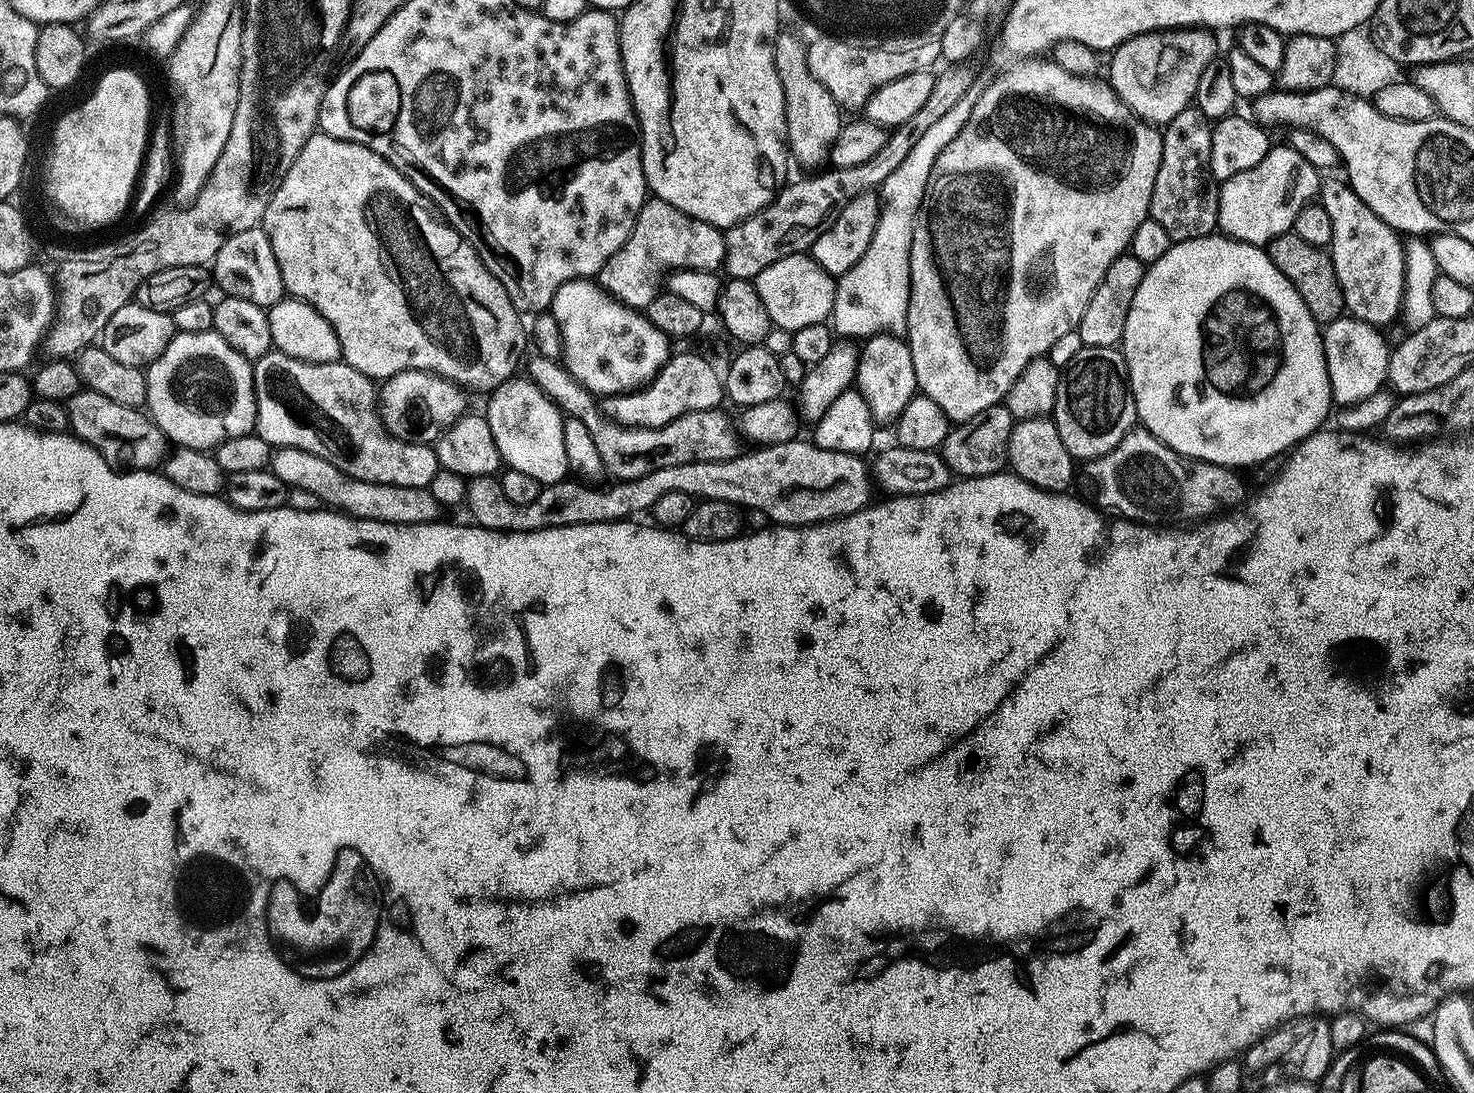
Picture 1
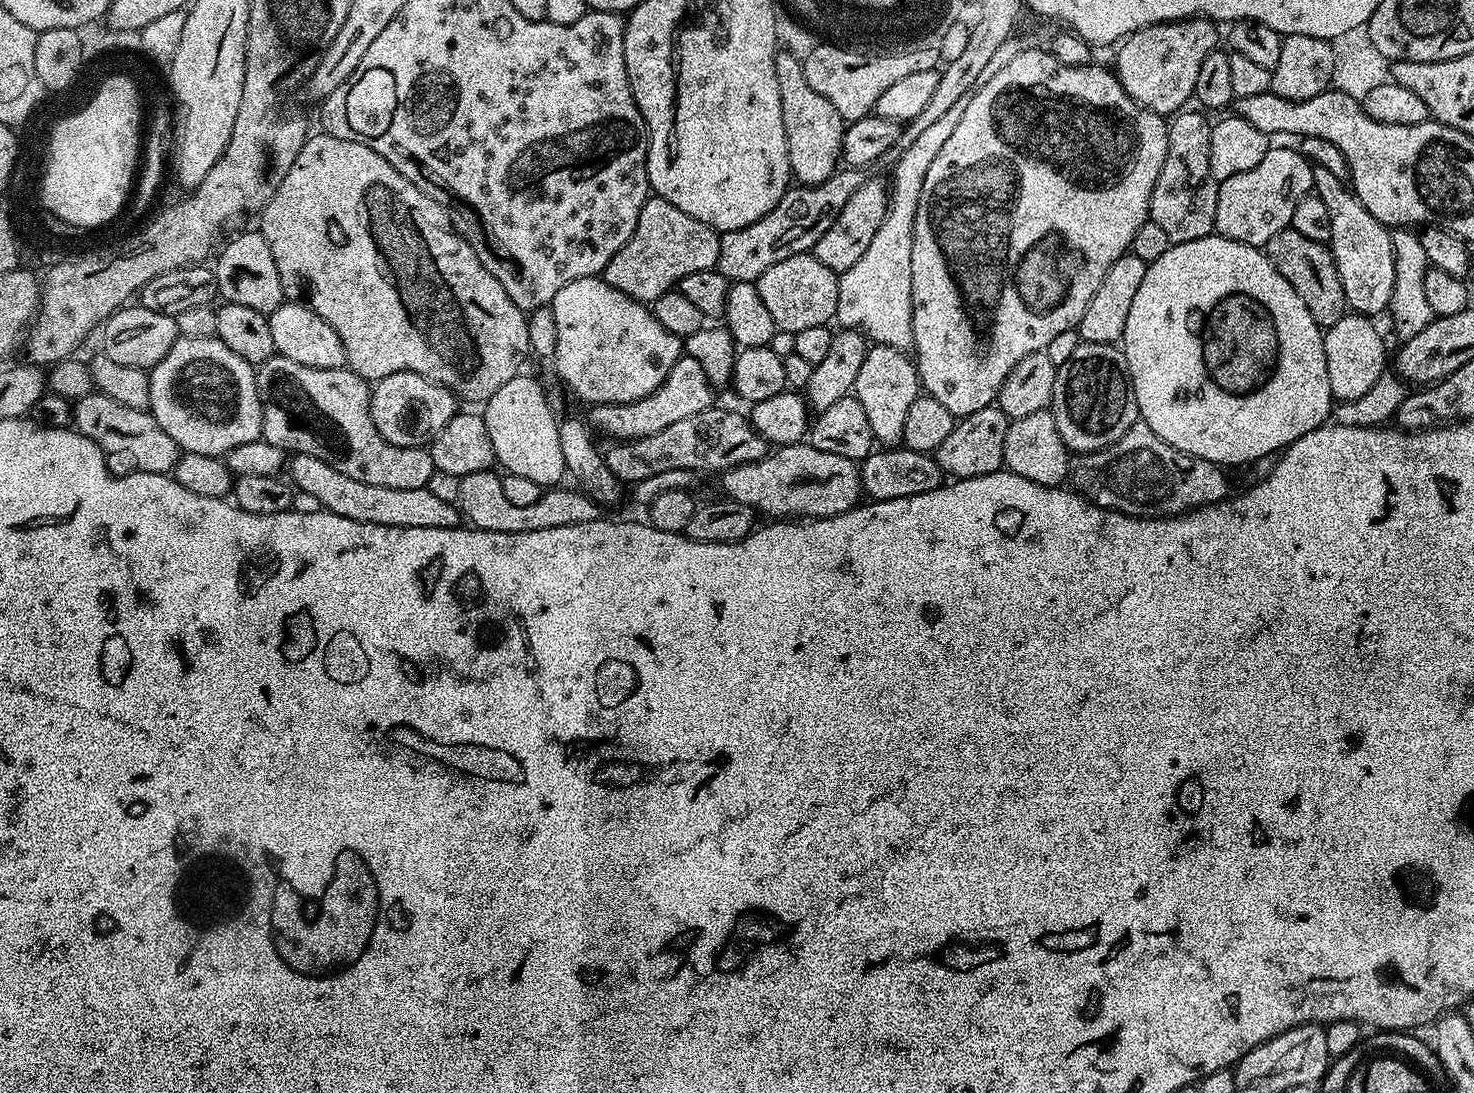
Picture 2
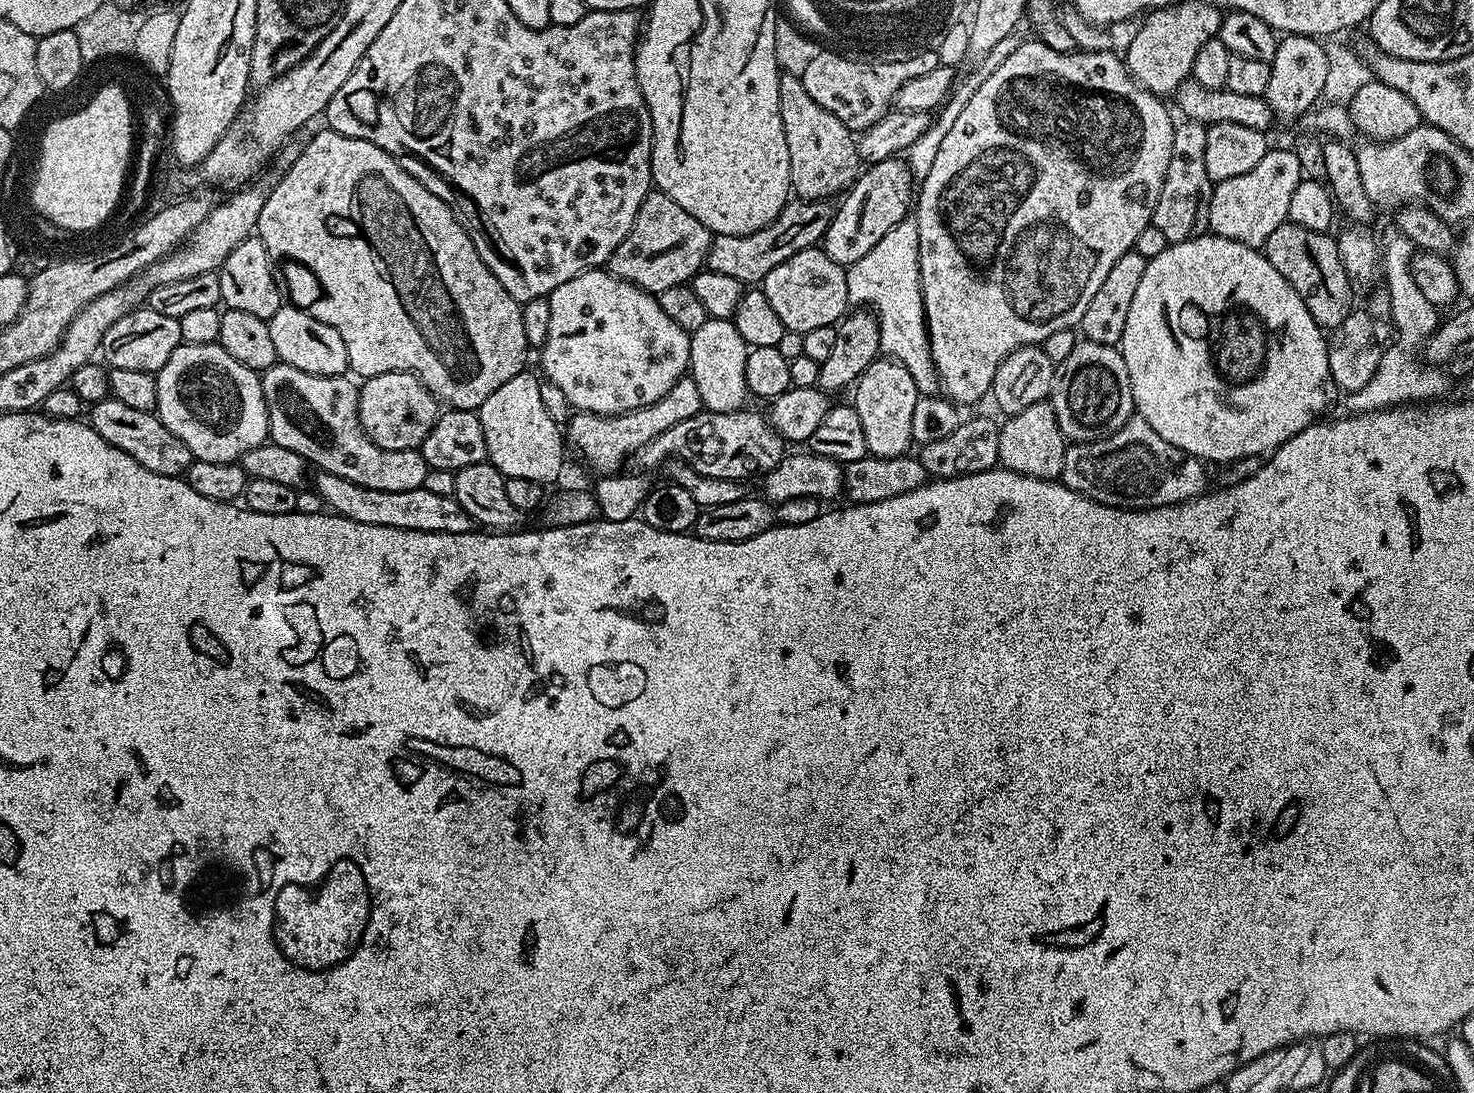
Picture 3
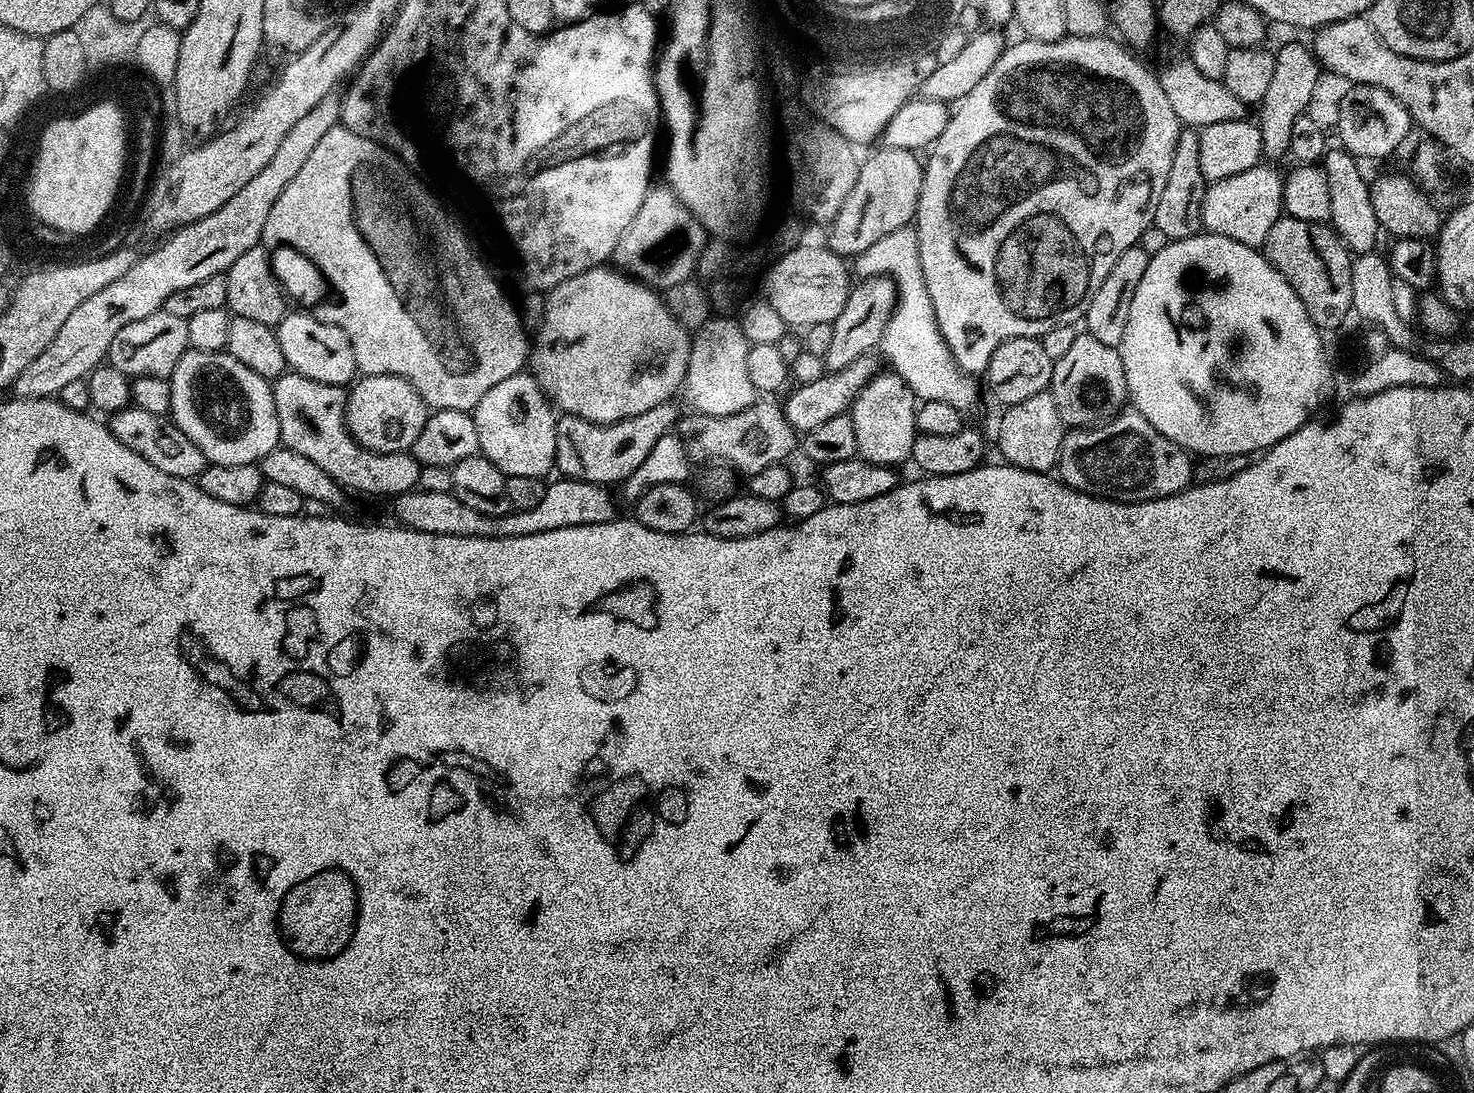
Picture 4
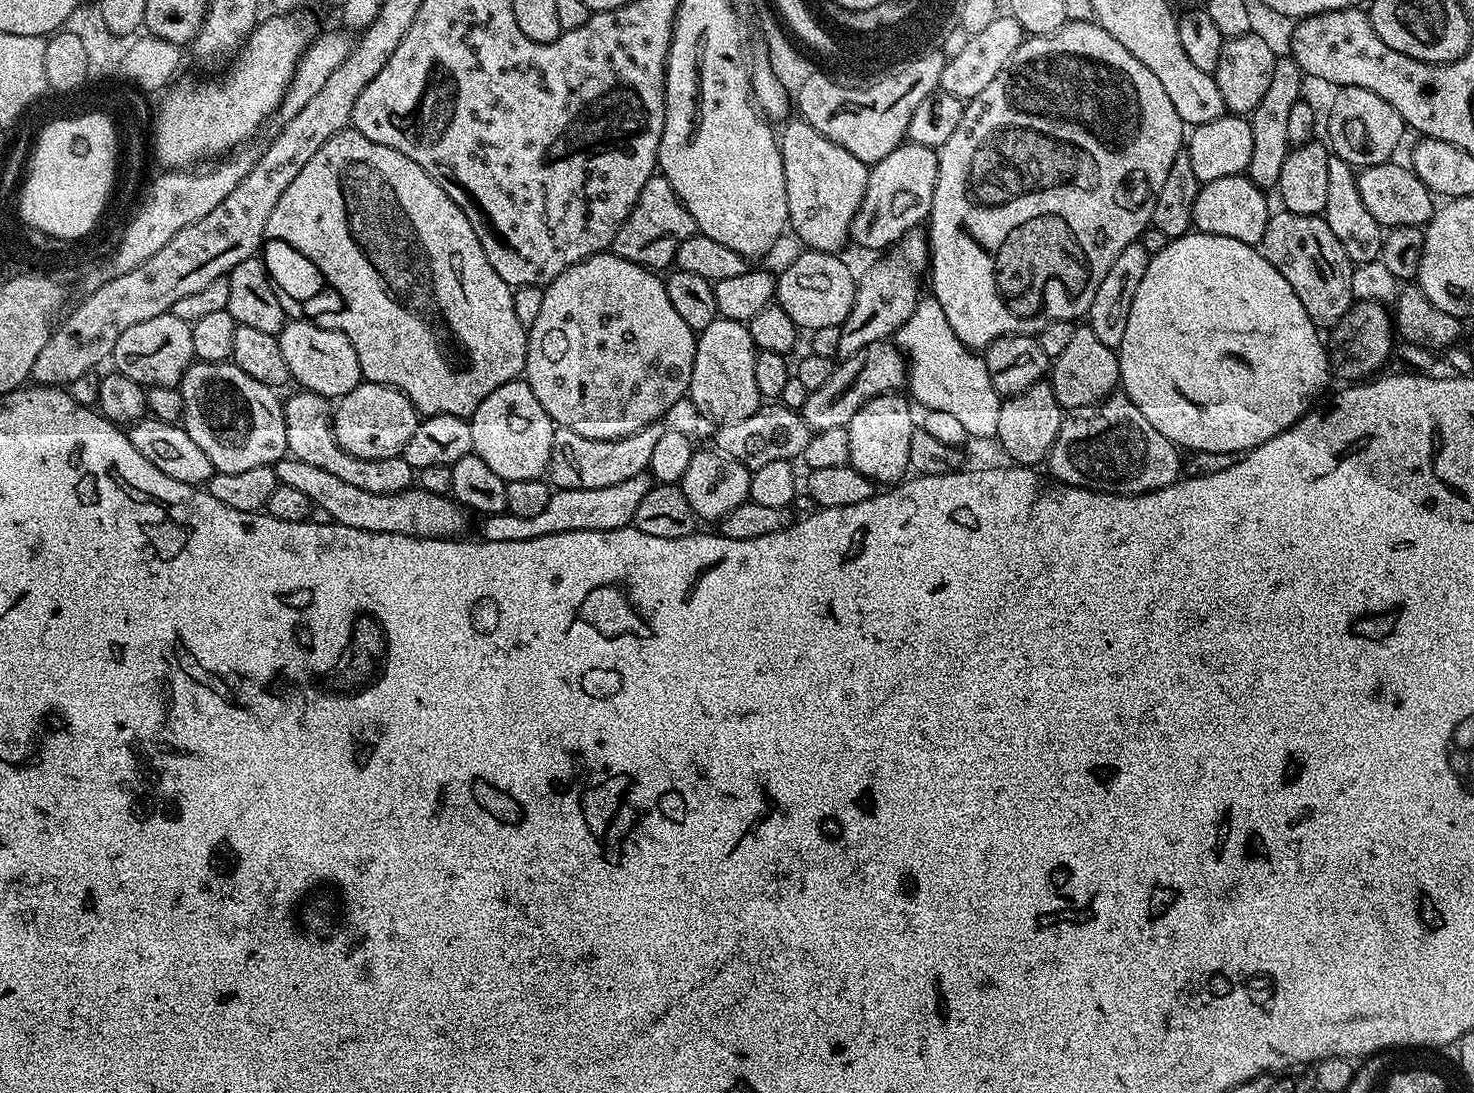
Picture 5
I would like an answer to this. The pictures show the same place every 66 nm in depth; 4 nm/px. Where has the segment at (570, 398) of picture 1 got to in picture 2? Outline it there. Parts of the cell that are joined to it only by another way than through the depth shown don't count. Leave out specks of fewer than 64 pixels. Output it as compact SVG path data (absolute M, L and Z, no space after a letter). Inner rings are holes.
M719 406L710 407L702 414L690 414L690 418L682 418L682 422L666 426L666 430L658 430L658 434L609 444L612 445L603 453L604 462L621 482L645 480L666 470L691 470L696 474L708 470L720 474L739 464L761 460L770 451L768 441L752 429L747 415L739 416Z

